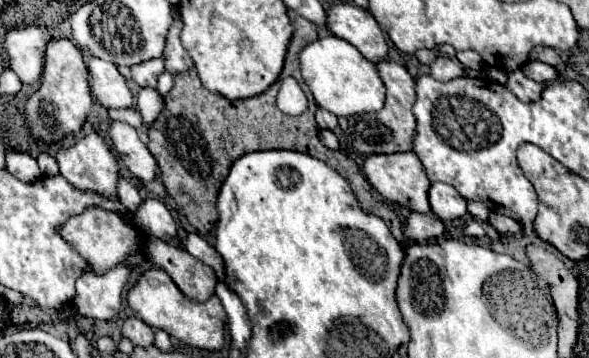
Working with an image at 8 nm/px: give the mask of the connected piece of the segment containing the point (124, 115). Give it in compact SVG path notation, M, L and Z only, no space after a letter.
M127 107L127 109L111 109L109 111L109 117L113 121L123 121L123 123L129 123L131 127L139 129L143 125L143 119L141 119L141 113L135 109L135 107Z

